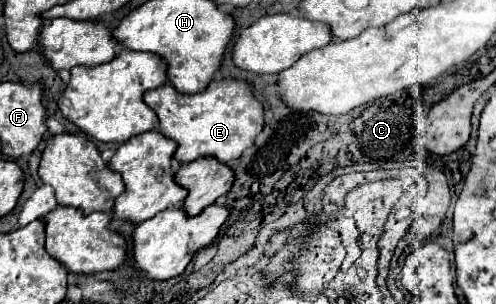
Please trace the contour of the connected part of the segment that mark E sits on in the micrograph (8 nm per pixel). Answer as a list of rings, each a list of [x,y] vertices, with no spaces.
[[[216,80],[198,94],[178,94],[168,84],[148,90],[142,100],[156,112],[158,132],[178,144],[174,160],[180,164],[206,156],[214,156],[218,162],[228,164],[230,160],[240,158],[264,128],[264,108],[254,98],[252,86],[240,80]]]

